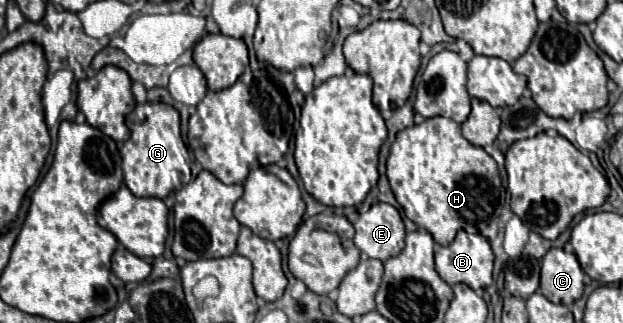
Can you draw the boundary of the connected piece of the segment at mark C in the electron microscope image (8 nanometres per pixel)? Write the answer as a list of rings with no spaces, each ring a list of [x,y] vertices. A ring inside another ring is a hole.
[[[550,249],[542,257],[540,291],[552,303],[570,305],[584,293],[584,271],[578,257],[564,249]]]

